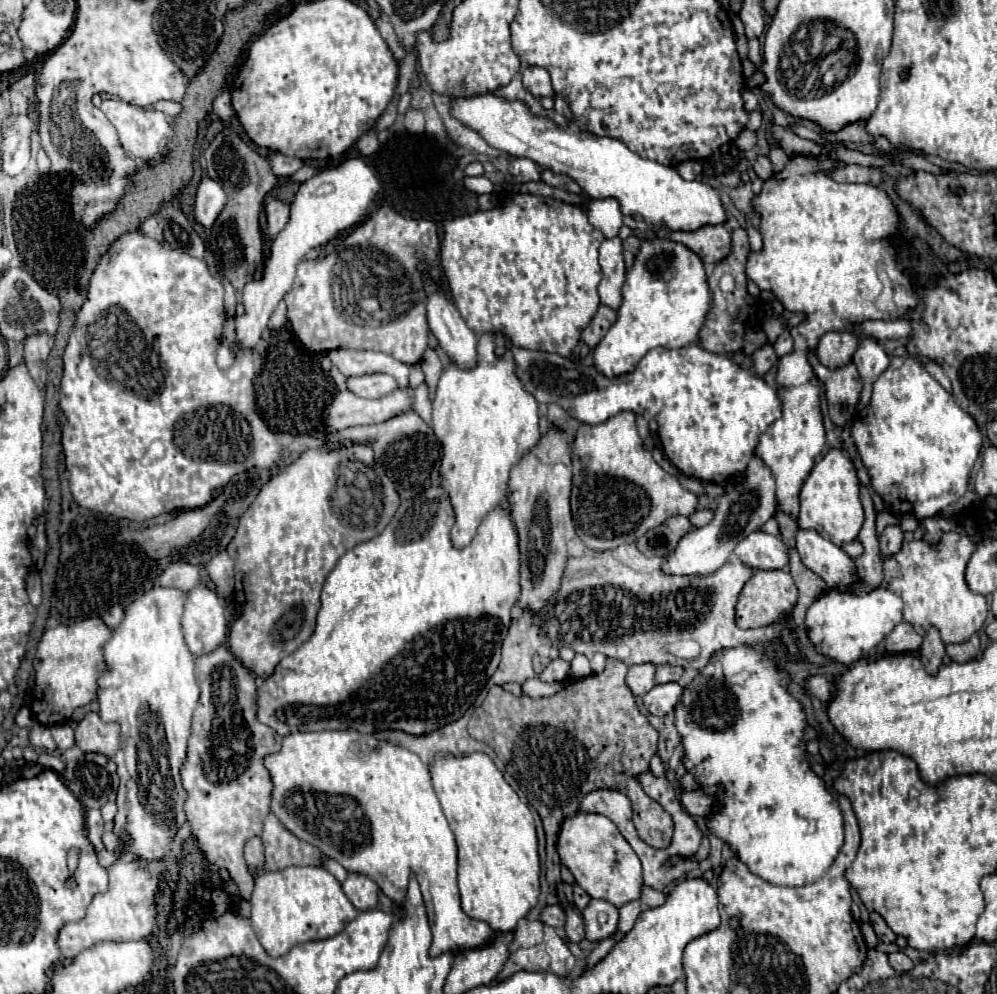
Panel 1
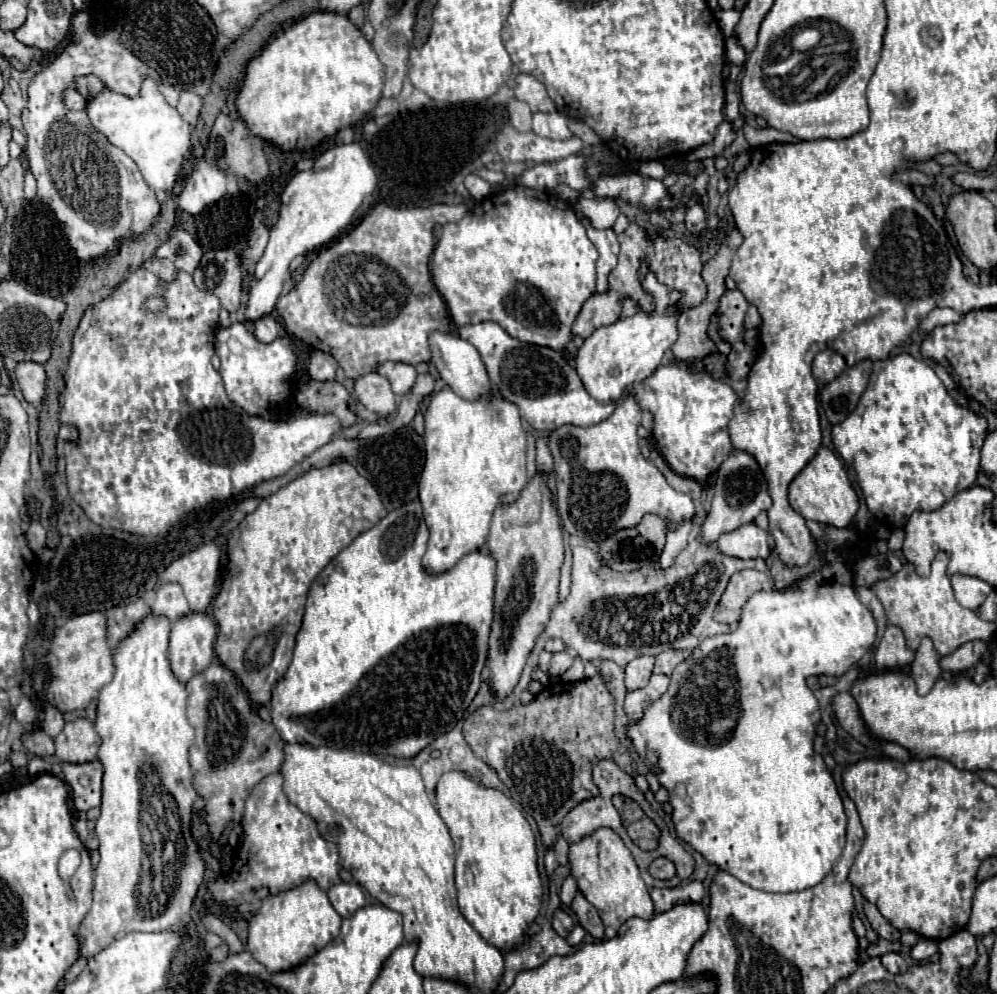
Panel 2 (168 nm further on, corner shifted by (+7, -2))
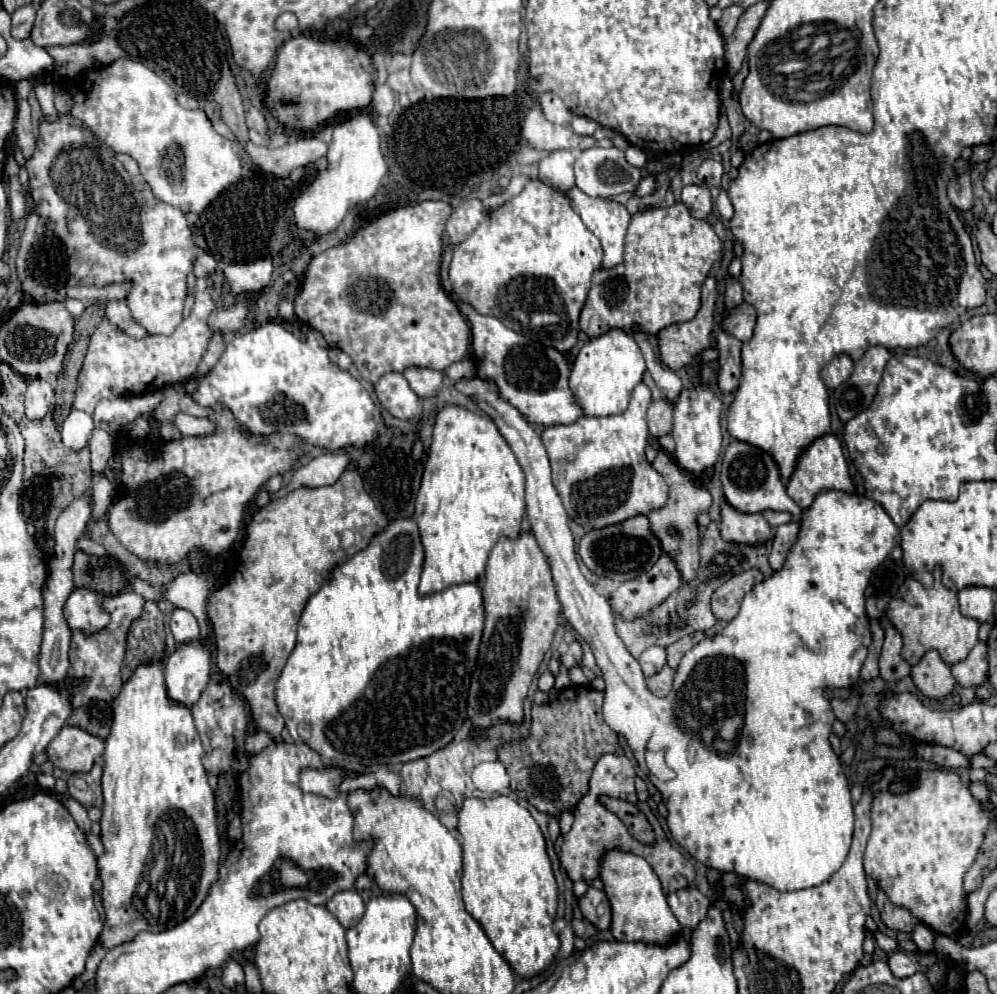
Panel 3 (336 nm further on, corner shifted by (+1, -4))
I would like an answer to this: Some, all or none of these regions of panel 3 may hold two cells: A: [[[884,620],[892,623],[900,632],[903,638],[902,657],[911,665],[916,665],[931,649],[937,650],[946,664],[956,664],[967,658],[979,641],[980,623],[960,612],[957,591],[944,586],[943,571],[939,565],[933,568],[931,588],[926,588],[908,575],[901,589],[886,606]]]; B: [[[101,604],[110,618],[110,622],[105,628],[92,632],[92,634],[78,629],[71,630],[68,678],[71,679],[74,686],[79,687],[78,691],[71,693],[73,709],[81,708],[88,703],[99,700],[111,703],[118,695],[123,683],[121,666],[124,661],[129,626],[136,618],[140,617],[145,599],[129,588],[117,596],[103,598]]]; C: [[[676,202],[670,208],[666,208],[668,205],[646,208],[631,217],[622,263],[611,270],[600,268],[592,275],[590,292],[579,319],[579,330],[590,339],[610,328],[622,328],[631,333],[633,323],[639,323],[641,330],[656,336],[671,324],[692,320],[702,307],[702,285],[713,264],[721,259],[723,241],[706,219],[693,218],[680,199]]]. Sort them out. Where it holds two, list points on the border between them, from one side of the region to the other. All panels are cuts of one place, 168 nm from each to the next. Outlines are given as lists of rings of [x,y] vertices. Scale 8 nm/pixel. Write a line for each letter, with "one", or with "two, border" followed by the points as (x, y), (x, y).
A: one
B: one
C: one

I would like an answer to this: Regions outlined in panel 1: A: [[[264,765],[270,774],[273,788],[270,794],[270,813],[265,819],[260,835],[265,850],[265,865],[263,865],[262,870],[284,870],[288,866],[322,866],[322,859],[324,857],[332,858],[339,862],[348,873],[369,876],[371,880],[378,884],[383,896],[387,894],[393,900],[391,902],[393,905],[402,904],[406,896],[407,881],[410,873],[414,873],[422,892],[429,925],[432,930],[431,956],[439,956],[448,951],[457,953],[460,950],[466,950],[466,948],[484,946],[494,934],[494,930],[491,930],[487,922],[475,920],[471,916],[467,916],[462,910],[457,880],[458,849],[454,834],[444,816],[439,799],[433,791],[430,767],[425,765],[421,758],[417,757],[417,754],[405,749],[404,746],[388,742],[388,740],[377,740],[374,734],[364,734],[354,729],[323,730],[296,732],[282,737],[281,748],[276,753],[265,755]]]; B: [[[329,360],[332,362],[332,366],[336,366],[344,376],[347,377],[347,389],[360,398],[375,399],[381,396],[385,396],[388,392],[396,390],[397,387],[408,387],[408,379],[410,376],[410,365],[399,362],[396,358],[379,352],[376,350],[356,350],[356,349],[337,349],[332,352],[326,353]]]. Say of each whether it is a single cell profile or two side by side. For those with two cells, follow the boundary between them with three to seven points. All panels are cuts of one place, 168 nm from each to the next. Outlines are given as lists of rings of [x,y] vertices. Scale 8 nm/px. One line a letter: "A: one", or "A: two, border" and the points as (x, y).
A: two, border (270, 813), (287, 830), (296, 837), (314, 845), (324, 856)
B: two, border (347, 377), (363, 373), (384, 372), (388, 373), (398, 386)

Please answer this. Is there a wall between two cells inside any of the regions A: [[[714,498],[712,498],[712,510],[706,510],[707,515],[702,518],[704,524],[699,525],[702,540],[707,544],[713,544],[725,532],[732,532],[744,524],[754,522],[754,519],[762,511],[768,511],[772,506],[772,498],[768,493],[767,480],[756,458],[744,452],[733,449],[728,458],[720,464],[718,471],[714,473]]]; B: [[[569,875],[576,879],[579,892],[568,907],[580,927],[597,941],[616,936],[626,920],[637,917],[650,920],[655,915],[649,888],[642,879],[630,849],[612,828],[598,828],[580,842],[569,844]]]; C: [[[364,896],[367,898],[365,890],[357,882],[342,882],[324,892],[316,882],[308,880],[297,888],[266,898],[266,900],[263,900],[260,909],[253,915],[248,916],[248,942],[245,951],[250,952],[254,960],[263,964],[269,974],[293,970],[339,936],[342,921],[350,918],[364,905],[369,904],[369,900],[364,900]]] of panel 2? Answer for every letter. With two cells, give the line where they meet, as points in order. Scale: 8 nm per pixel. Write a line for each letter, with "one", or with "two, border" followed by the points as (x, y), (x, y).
A: one
B: two, border (579, 890), (597, 911), (604, 928), (605, 938)
C: two, border (327, 892), (326, 895), (329, 903), (343, 920)

